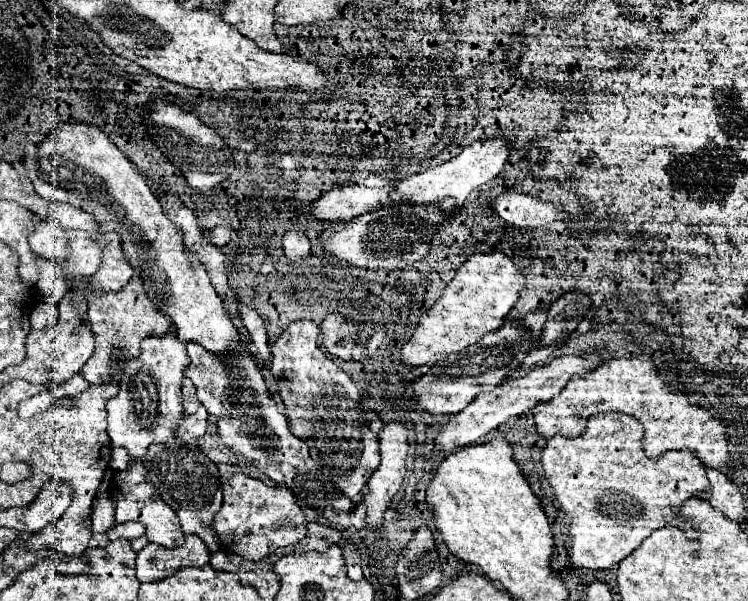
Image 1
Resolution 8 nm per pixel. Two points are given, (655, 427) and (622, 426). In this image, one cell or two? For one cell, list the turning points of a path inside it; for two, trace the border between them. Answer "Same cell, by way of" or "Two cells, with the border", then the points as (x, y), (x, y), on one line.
Two cells, with the border (618, 414), (625, 414), (635, 418), (643, 426), (645, 435), (641, 441), (641, 447), (647, 457), (658, 459), (666, 452), (691, 450), (700, 459)

